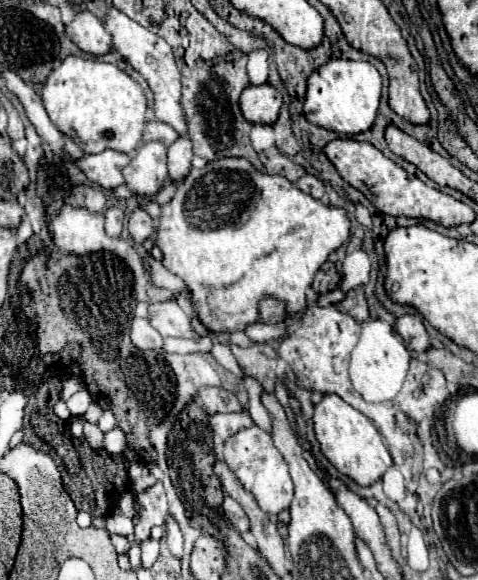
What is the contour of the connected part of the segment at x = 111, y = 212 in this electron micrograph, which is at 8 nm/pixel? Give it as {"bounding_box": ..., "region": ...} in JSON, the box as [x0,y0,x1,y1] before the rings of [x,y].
{"bounding_box":[105,207,125,237],"region":[[[109,207],[105,211],[105,217],[107,217],[107,223],[105,223],[107,233],[113,235],[113,237],[117,237],[121,233],[121,229],[123,229],[123,219],[125,219],[123,211],[119,207]]]}

